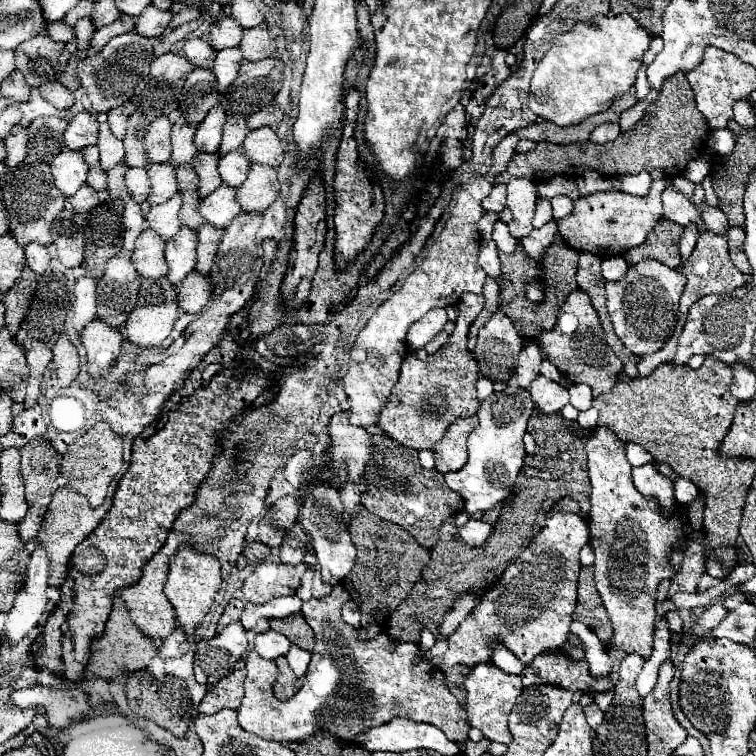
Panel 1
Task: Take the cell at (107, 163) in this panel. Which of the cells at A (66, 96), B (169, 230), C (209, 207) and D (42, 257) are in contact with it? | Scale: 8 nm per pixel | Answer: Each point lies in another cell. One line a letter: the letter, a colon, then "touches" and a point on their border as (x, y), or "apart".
A: apart
B: apart
C: apart
D: apart

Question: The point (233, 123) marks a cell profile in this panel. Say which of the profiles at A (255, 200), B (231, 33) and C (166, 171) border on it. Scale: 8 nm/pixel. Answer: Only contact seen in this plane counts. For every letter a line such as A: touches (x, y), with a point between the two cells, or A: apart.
A: apart
B: apart
C: apart

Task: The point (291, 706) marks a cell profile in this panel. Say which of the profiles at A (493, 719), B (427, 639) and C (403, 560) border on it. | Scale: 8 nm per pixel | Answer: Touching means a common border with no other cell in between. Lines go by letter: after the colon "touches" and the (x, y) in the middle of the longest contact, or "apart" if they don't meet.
A: touches (466, 715)
B: touches (415, 655)
C: touches (346, 590)

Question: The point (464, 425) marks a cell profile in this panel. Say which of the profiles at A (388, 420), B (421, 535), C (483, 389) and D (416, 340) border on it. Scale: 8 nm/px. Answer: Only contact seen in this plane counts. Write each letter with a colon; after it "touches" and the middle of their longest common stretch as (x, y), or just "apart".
A: touches (449, 425)
B: touches (438, 471)
C: apart
D: apart

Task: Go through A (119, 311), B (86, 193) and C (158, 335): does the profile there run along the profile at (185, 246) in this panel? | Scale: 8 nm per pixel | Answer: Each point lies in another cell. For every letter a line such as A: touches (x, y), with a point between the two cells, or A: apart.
A: apart
B: apart
C: touches (169, 281)

